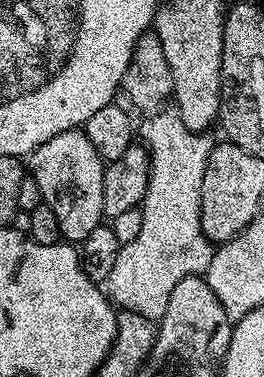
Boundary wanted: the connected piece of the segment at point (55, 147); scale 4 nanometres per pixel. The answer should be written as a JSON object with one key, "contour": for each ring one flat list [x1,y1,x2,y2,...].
{"contour":[[79,128,66,130,53,140,45,140,29,156,29,177,41,188,42,205,57,212,57,224,63,233,62,241,82,244,85,236,104,221,102,180,105,163,97,148,89,144,89,136]]}

